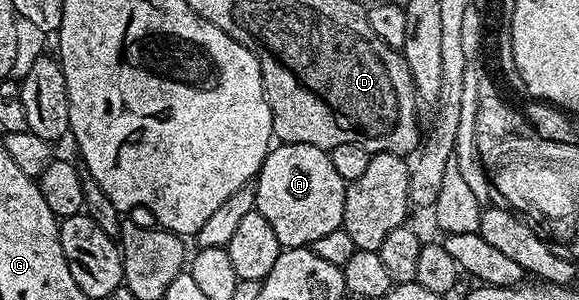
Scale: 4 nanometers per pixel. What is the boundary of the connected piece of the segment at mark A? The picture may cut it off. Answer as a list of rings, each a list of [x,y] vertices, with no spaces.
[[[279,143],[268,151],[253,183],[255,210],[273,225],[280,248],[311,247],[325,233],[343,226],[347,184],[333,169],[330,154],[324,148],[304,143]]]

